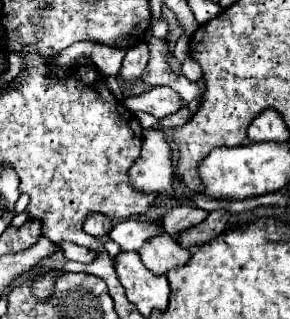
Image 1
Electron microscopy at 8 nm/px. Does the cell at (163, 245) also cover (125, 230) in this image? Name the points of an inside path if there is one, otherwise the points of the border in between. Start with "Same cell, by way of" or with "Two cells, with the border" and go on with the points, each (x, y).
Two cells, with the border (138, 252), (138, 249), (140, 249), (140, 247), (144, 245), (146, 241), (152, 239), (152, 237), (157, 237), (158, 235), (165, 234)

